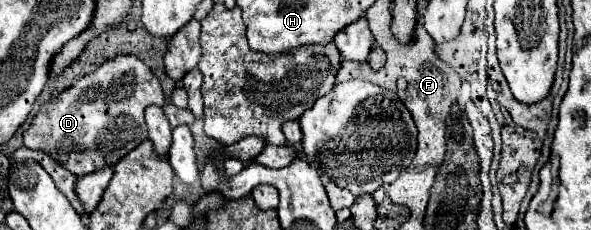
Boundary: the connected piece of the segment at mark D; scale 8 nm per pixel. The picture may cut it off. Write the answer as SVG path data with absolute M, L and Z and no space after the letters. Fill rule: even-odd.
M119 54L43 104L31 126L23 132L23 144L49 154L75 176L113 168L139 142L147 140L143 110L149 104L165 104L161 82L137 56Z

